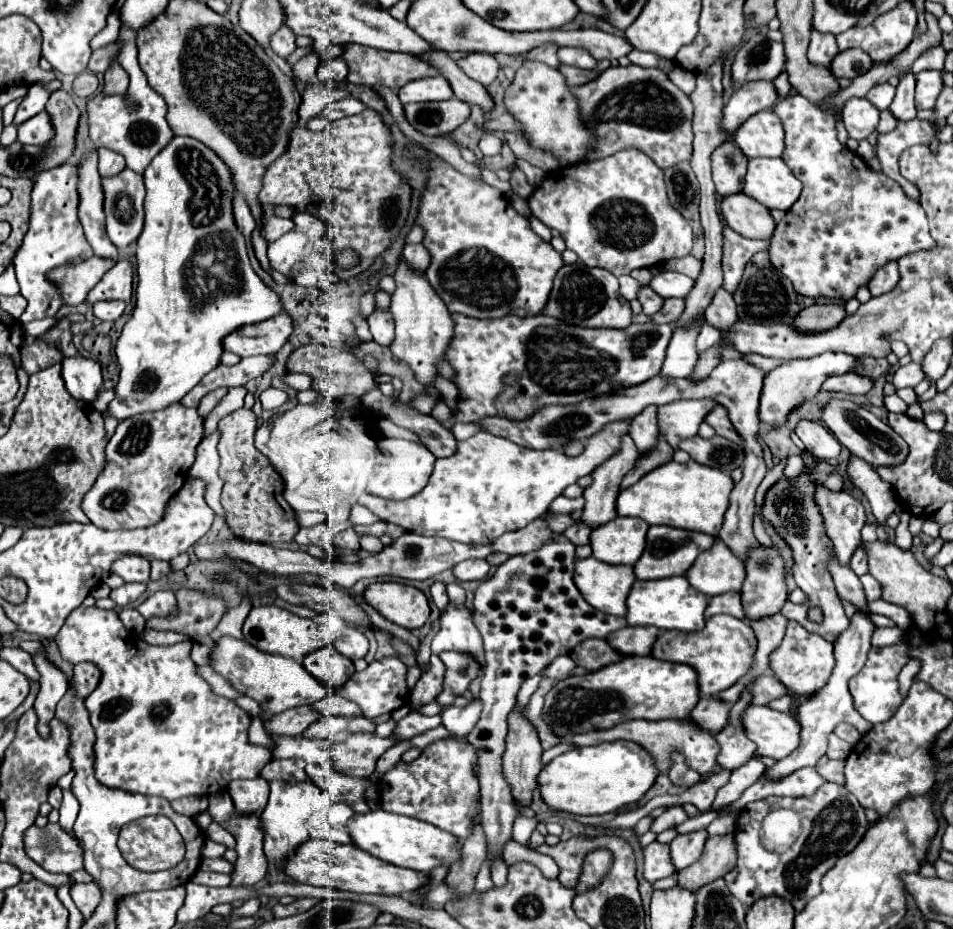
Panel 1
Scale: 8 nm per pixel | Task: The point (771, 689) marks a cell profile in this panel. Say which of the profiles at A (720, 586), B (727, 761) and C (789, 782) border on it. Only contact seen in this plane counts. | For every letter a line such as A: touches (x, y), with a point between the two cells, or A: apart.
A: apart
B: touches (748, 696)
C: apart

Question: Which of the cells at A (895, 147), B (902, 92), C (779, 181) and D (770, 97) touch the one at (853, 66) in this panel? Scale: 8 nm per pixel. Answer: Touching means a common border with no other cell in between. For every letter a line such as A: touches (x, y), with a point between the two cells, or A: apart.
A: apart
B: apart
C: apart
D: apart

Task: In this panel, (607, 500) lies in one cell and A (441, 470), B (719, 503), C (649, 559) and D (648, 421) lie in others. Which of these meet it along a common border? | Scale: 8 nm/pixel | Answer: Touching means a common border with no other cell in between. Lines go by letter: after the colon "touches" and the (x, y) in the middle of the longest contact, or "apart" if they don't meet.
A: touches (611, 455)
B: touches (615, 503)
C: apart
D: touches (633, 442)

